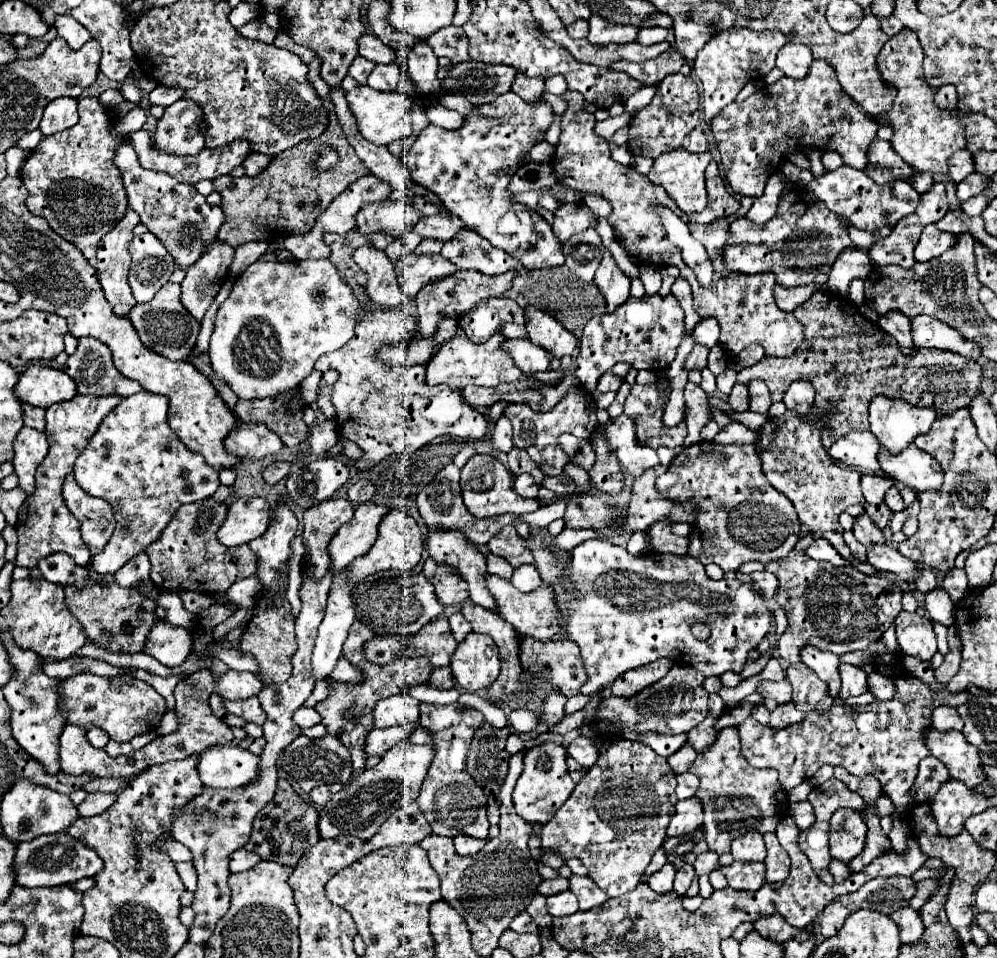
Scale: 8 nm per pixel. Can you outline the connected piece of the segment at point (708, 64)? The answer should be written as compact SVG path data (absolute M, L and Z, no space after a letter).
M731 27L717 35L713 35L707 45L697 53L693 61L695 75L701 81L703 89L703 117L711 127L711 119L731 101L735 101L737 93L755 79L763 79L773 67L777 51L787 43L787 37L777 31L751 31L743 27Z

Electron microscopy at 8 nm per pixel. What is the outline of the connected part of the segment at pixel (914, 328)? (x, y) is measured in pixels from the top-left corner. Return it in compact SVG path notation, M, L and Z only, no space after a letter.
M919 315L911 319L911 335L913 335L915 347L919 349L929 347L939 351L951 351L963 357L971 357L973 361L981 357L981 347L977 343L965 339L951 325L927 315Z

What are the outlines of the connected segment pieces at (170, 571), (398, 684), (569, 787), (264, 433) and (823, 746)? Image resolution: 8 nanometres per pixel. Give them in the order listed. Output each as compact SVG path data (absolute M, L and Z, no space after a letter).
M211 497L203 499L203 501L197 501L197 503L183 505L181 509L177 509L177 513L173 515L173 521L169 521L169 525L165 527L165 533L161 533L161 539L157 539L145 551L149 555L149 561L151 561L151 581L155 583L157 589L161 589L161 591L191 589L191 591L199 591L199 593L207 593L207 595L215 595L215 593L221 595L235 581L245 579L245 577L249 577L249 575L255 573L255 569L257 569L257 557L253 557L249 545L225 547L215 537L219 525L225 519L225 513L227 513L227 507L223 503L215 503Z
M355 621L351 625L349 637L343 644L342 654L363 671L365 679L361 683L333 685L327 699L315 705L317 713L321 715L321 723L327 727L327 733L339 737L343 741L343 745L349 749L351 759L353 759L353 771L363 769L365 761L367 761L367 753L363 751L363 745L365 745L365 737L373 729L373 705L383 697L403 693L413 685L427 683L431 677L431 671L433 671L433 665L429 665L429 657L397 657L387 665L373 665L371 661L365 661L362 645L371 637L375 637L373 631L369 631L363 623Z
M557 743L535 745L533 749L525 751L525 769L513 791L513 805L525 821L545 825L547 821L555 817L557 809L569 799L573 789L575 789L575 783L571 781L569 771L567 771L565 747Z
M237 421L237 429L227 437L225 447L231 455L241 459L263 459L279 453L283 443L261 423Z
M877 641L877 645L871 645L861 653L841 655L841 661L857 667L873 665L879 673L889 675L889 679L897 687L897 694L893 699L886 701L877 699L867 705L833 705L829 715L817 717L817 713L811 713L801 723L789 725L785 729L771 729L747 717L739 725L743 755L755 767L777 769L779 781L785 791L811 779L823 765L845 767L851 775L857 777L875 775L883 785L883 791L897 807L897 811L905 811L909 809L909 805L913 805L909 789L917 777L917 765L921 759L929 755L929 749L925 749L925 729L931 727L933 709L941 705L957 707L967 701L967 697L955 701L953 697L959 695L947 689L947 683L957 673L959 661L943 661L941 667L935 669L935 679L939 681L939 687L923 685L917 677L909 675L903 669L901 653L889 651L883 641Z

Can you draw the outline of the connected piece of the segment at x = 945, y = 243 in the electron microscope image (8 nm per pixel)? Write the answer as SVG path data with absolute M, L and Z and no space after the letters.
M927 225L921 233L917 247L915 247L915 259L917 261L931 261L933 257L943 255L955 243L957 243L955 233L945 233L941 229L937 229L935 225Z

